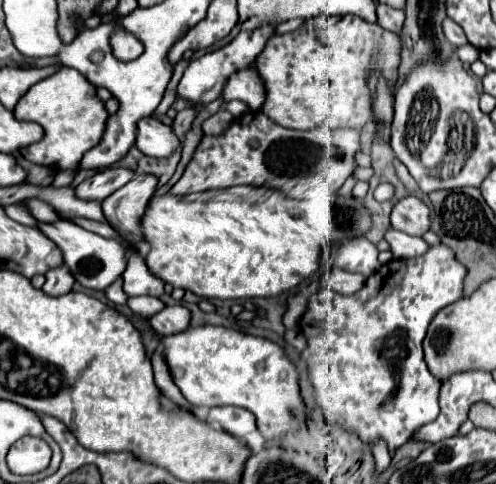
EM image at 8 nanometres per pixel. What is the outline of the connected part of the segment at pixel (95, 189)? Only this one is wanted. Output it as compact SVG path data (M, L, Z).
M106 168L96 172L92 178L86 178L82 184L74 188L74 192L82 200L102 202L118 188L122 188L126 182L130 182L130 178L134 178L134 172L128 168Z

